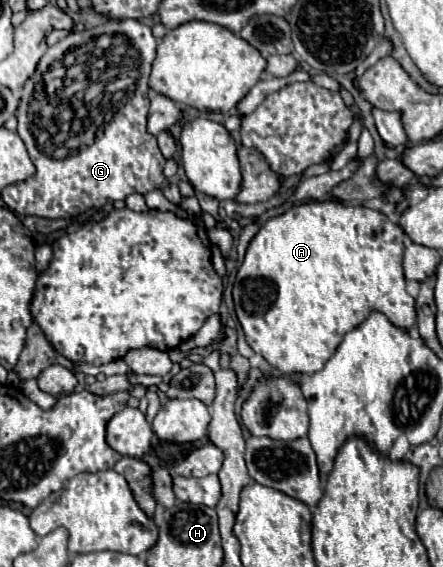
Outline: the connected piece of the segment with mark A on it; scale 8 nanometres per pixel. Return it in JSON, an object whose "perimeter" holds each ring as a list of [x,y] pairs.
{"perimeter":[[[306,203],[266,221],[252,239],[234,283],[236,315],[246,343],[286,375],[312,375],[334,355],[342,337],[364,323],[372,311],[384,313],[390,323],[410,331],[416,323],[416,309],[406,293],[402,253],[404,231],[384,213],[362,205]]]}

